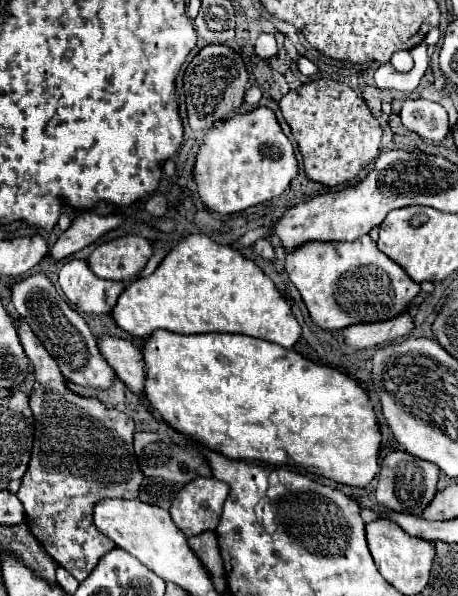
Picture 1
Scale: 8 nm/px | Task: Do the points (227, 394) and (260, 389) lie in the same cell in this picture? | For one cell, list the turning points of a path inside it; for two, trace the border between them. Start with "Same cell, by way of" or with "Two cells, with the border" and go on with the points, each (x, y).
Same cell, by way of (244, 390)

